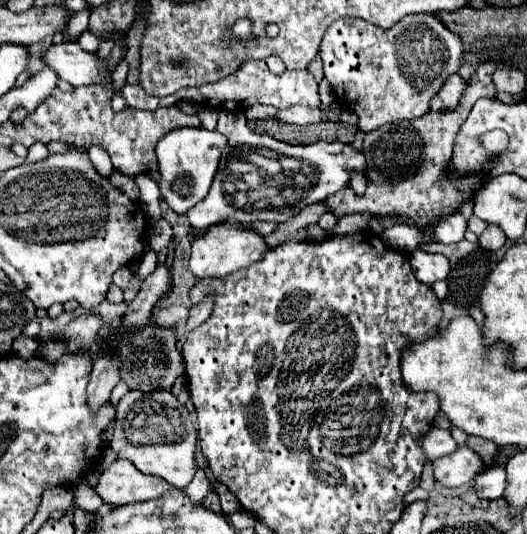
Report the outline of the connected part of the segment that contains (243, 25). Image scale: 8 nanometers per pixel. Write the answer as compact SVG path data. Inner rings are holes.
M237 19L231 27L231 35L239 41L247 41L253 37L253 23L249 19Z

